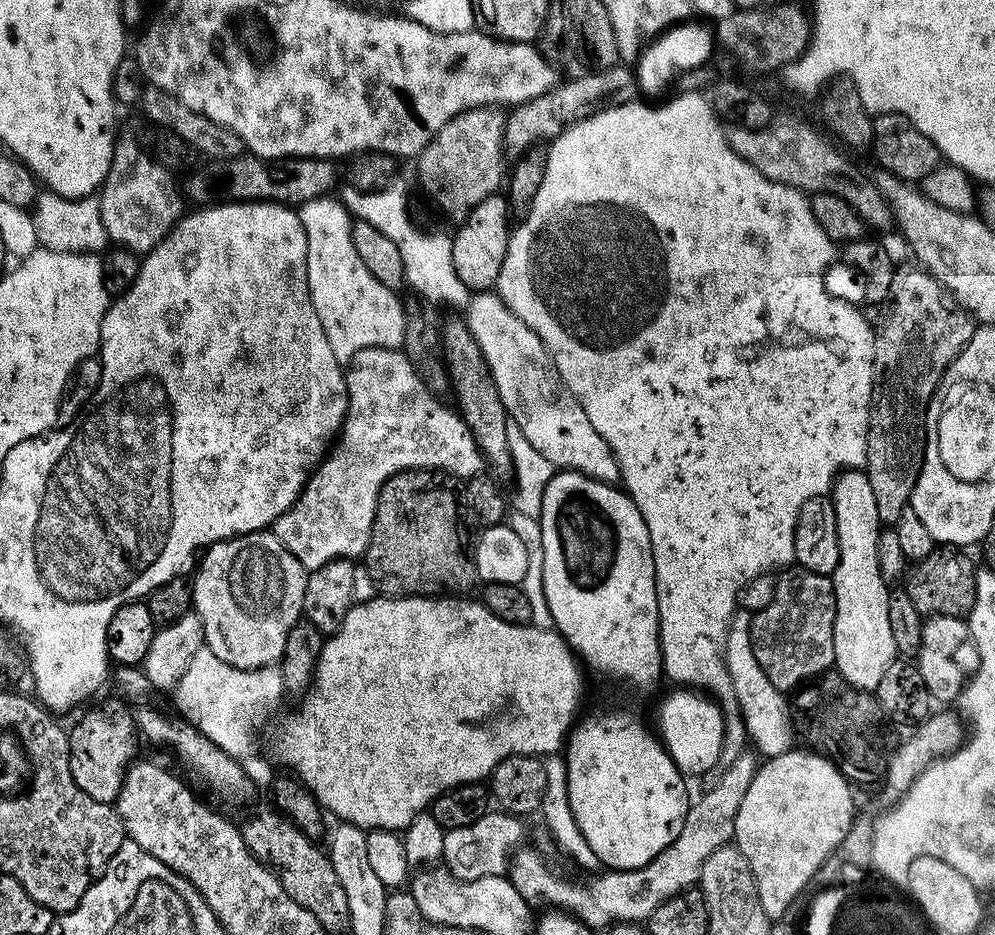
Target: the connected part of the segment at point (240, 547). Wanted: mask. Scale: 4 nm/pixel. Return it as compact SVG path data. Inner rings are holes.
M270 530L220 540L211 545L199 560L200 569L192 580L192 608L202 622L206 647L214 650L222 662L230 662L230 666L267 668L275 665L284 657L286 634L290 634L304 611L308 572L302 562L298 562L298 558L294 558L294 554L290 554Z

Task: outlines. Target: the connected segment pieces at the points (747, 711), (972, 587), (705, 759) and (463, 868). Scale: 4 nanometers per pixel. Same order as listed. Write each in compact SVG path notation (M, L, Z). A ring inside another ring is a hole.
M740 610L732 618L728 631L728 641L724 651L724 661L733 682L736 695L740 697L740 716L744 720L744 728L752 735L755 747L764 754L779 754L793 751L794 725L790 719L790 704L786 701L785 693L778 692L776 687L766 678L762 666L758 666L758 658L754 658L754 646L750 642L750 626L752 617Z
M936 546L930 554L921 560L915 561L907 569L906 581L903 585L904 592L914 598L914 606L918 606L921 616L958 616L967 617L968 612L974 606L974 594L976 593L977 565L972 565L972 560L967 556L967 551L956 546Z
M687 686L677 687L660 704L656 712L655 731L660 743L670 754L676 764L676 769L684 773L685 777L700 776L708 772L720 760L720 751L724 748L724 710L712 698L700 690L693 690Z
M489 810L485 816L478 818L478 822L470 822L470 826L447 829L444 833L443 867L459 880L505 875L512 863L512 855L525 843L524 824L525 821L519 816L499 810Z

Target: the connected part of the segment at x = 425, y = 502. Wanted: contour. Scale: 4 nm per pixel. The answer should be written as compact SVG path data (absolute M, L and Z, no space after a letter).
M414 468L394 474L382 486L382 490L378 494L378 502L374 510L374 522L372 523L372 533L370 534L370 542L368 548L364 551L362 564L369 571L370 578L376 584L377 589L383 595L391 596L431 596L433 598L460 598L471 590L475 584L478 584L476 575L476 567L473 564L473 557L467 552L464 553L464 544L460 541L460 524L456 521L456 492L452 489L453 481L449 479L445 473L439 470L429 470L426 468Z

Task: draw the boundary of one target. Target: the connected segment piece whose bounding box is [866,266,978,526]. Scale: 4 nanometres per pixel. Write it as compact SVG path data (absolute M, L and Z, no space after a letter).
M913 266L913 268L897 267L894 278L890 278L890 290L888 297L884 299L882 305L884 313L880 316L880 328L875 329L876 334L876 356L872 360L872 374L875 377L872 385L872 408L868 412L868 445L866 446L866 475L870 482L870 490L874 490L874 502L878 502L878 514L880 515L880 523L884 526L892 526L897 523L900 515L907 506L912 503L912 491L918 482L918 474L922 470L922 462L924 461L924 442L928 438L928 404L939 386L940 380L944 379L944 371L954 362L954 358L958 358L958 354L966 346L966 342L970 342L970 338L976 332L978 324L969 316L968 311L952 297L944 285L939 284L925 268Z

